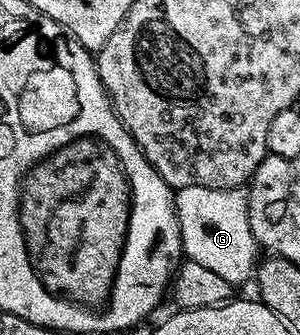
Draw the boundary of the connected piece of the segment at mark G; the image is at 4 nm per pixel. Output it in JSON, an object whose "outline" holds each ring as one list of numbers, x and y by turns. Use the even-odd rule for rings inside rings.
{"outline":[[193,184,177,189,174,208,178,212,178,225,185,259,200,262,200,266,213,270,229,284,241,286,256,272,256,245,248,218,248,192,245,187,209,188]]}

